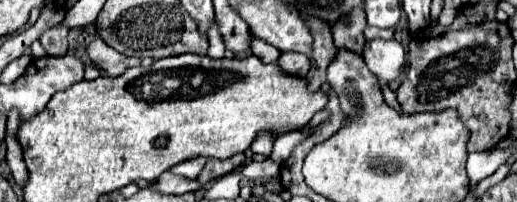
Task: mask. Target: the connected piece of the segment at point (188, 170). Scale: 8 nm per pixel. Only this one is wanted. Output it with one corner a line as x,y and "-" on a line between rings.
198,156
198,158
194,158
194,160
186,160
186,162
178,164
178,168
170,168
170,170
172,170
172,172
178,172
180,176
186,176
186,178
198,178
198,174
202,172
206,160
208,160
208,158

